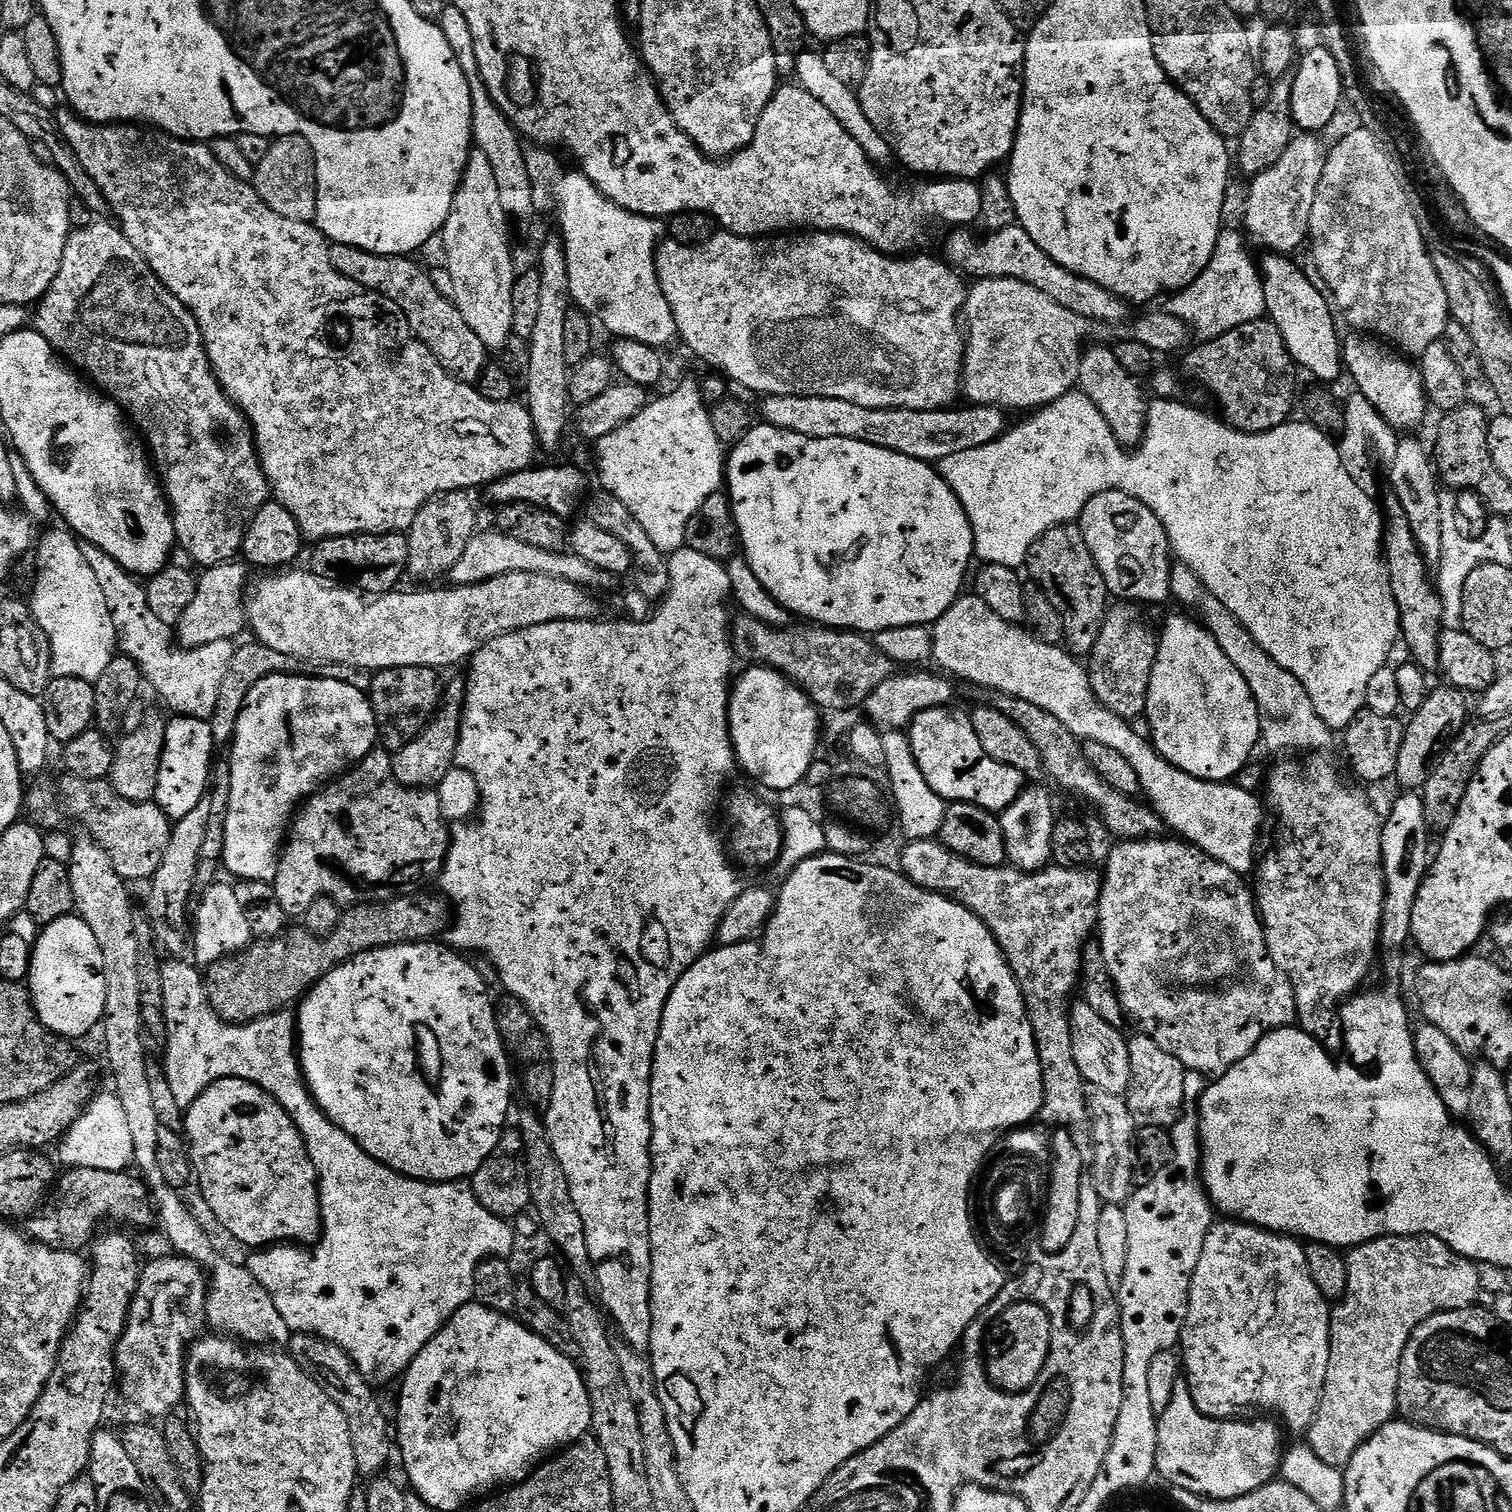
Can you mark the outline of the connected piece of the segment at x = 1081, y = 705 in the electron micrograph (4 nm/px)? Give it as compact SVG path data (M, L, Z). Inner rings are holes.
M975 594L961 595L960 599L954 602L954 606L950 606L950 610L946 610L946 614L942 614L942 618L938 618L936 623L931 625L932 630L932 660L937 664L937 669L943 670L949 677L957 676L960 680L969 680L972 684L977 684L980 688L997 688L1000 692L1005 692L1008 696L1016 696L1017 701L1025 700L1026 702L1034 702L1034 706L1042 706L1042 710L1046 710L1046 714L1054 714L1054 718L1058 718L1058 722L1062 722L1062 726L1066 726L1066 730L1070 730L1076 735L1081 742L1102 742L1109 743L1108 724L1115 725L1117 719L1115 714L1110 710L1106 710L1106 706L1102 706L1102 702L1098 702L1098 698L1094 694L1094 690L1090 686L1090 678L1088 677L1088 669L1083 663L1080 664L1068 652L1063 652L1063 647L1055 644L1047 644L1036 639L1031 632L1023 627L1006 622L1002 618L998 618L998 614L994 614L994 610L990 610L990 606L986 606L986 602L982 602L982 598Z

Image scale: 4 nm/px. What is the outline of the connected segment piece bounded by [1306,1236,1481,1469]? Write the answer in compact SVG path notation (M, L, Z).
M1380 1236L1351 1249L1346 1259L1346 1294L1331 1309L1330 1366L1320 1405L1306 1433L1306 1442L1314 1454L1339 1469L1347 1466L1354 1453L1397 1415L1398 1370L1406 1342L1410 1342L1416 1327L1439 1312L1473 1307L1480 1292L1481 1272L1473 1261L1459 1256L1446 1242L1433 1236Z

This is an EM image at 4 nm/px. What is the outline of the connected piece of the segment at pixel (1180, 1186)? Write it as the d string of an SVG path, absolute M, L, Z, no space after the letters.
M1185 1071L1184 1111L1170 1129L1172 1157L1170 1166L1158 1173L1158 1178L1148 1180L1133 1191L1128 1203L1123 1205L1122 1223L1127 1227L1126 1272L1118 1289L1120 1301L1120 1321L1124 1339L1124 1365L1122 1382L1126 1386L1144 1386L1149 1377L1150 1362L1158 1354L1171 1352L1179 1345L1182 1326L1190 1298L1190 1282L1194 1270L1198 1270L1198 1258L1202 1258L1202 1246L1206 1234L1214 1223L1214 1205L1208 1199L1202 1175L1202 1141L1200 1138L1199 1102L1204 1095L1206 1076L1203 1072Z

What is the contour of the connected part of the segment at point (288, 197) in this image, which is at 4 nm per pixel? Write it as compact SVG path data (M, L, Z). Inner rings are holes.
M282 136L272 142L269 153L260 164L256 165L254 187L274 210L274 214L282 214L282 218L290 218L293 222L313 223L316 218L318 194L316 193L316 156L312 153L310 142L301 136Z

